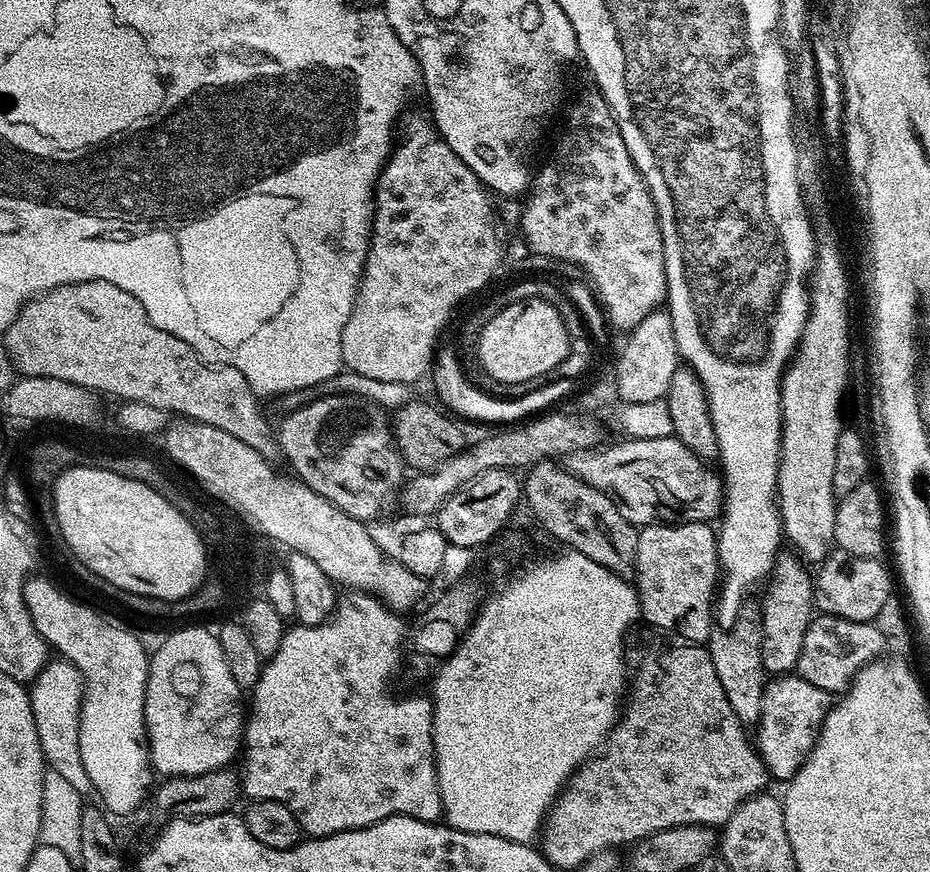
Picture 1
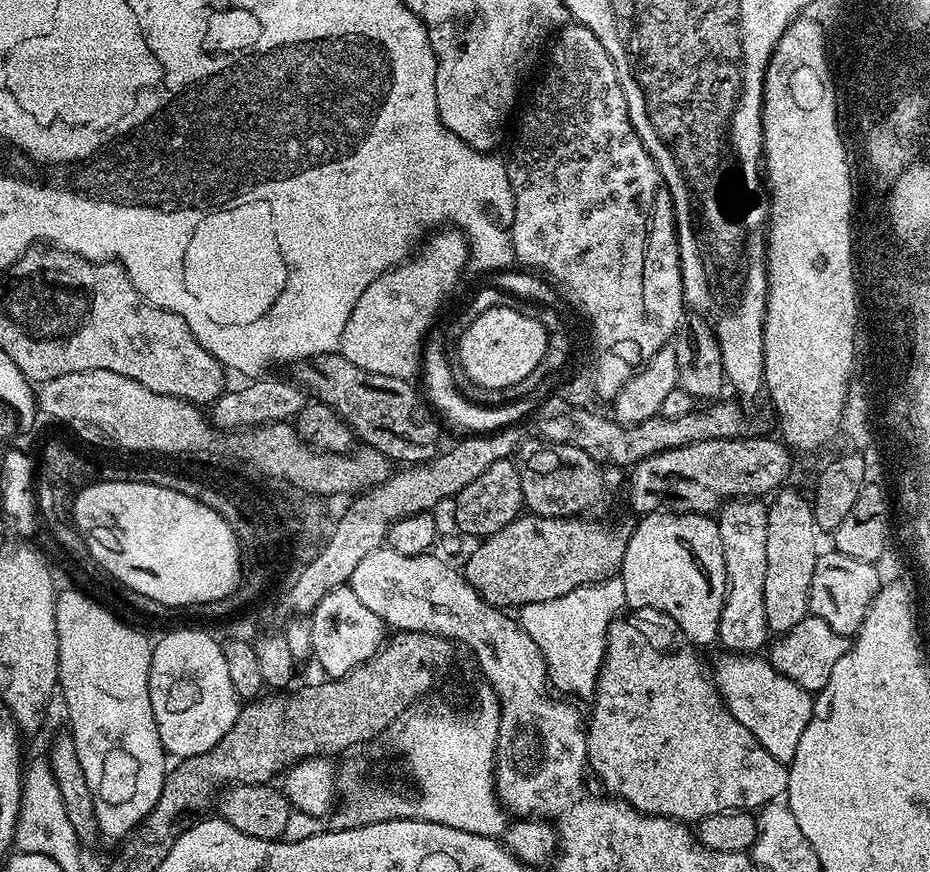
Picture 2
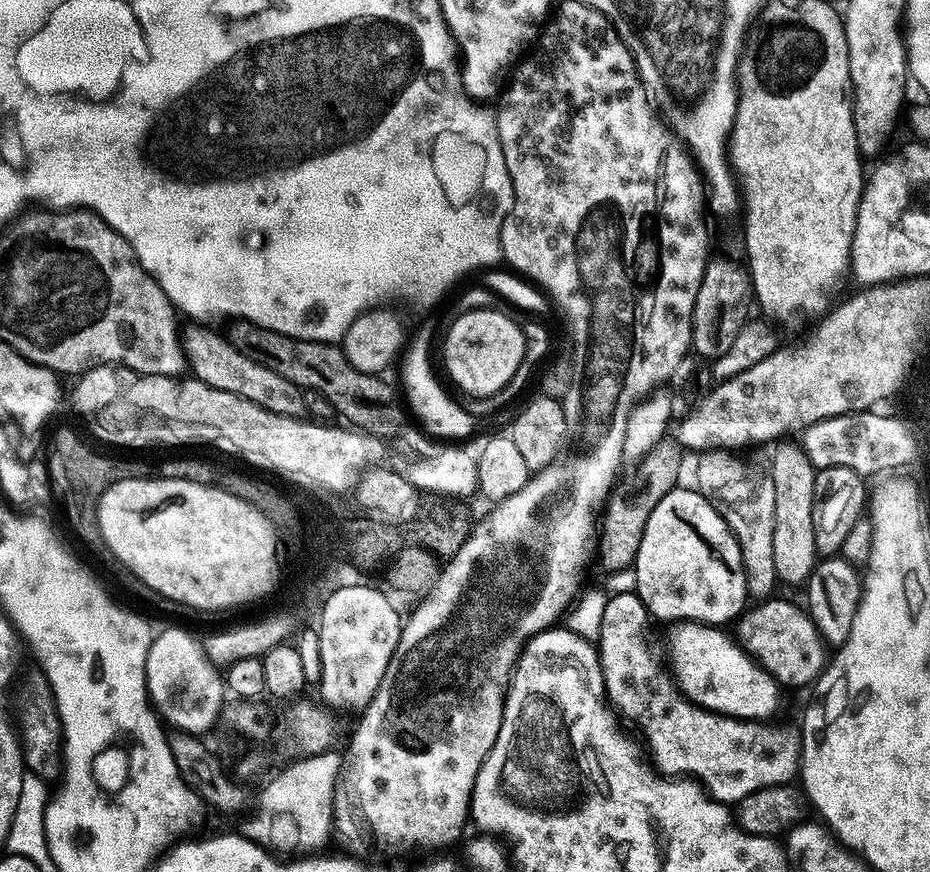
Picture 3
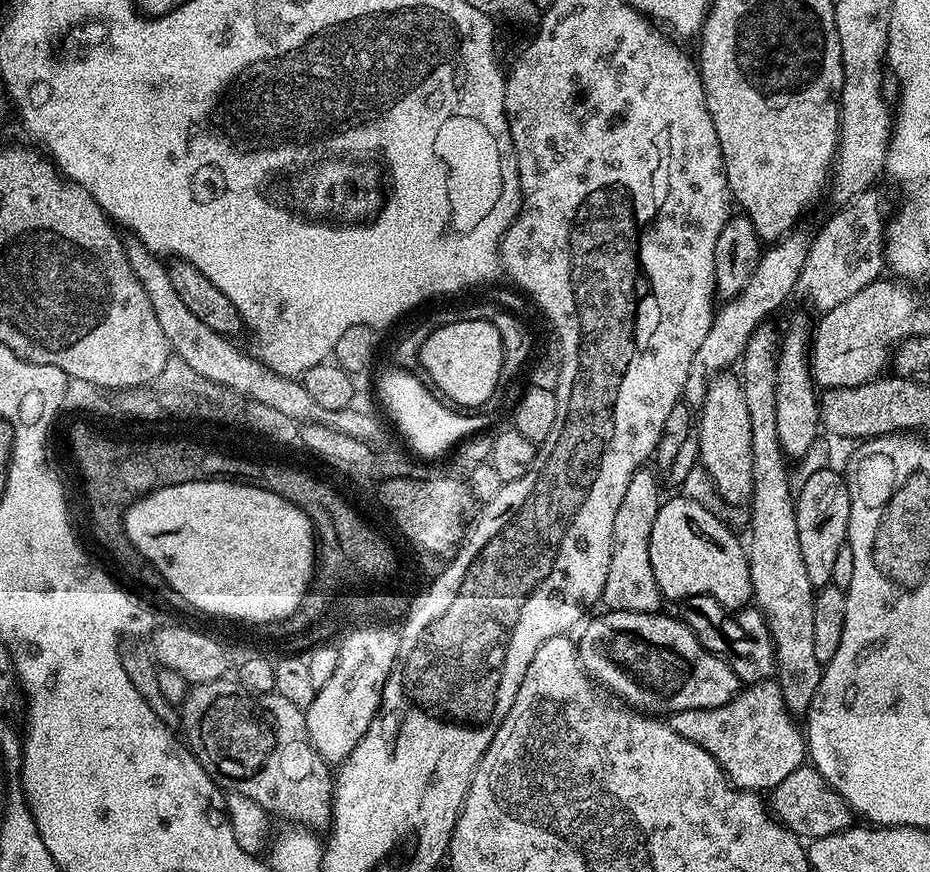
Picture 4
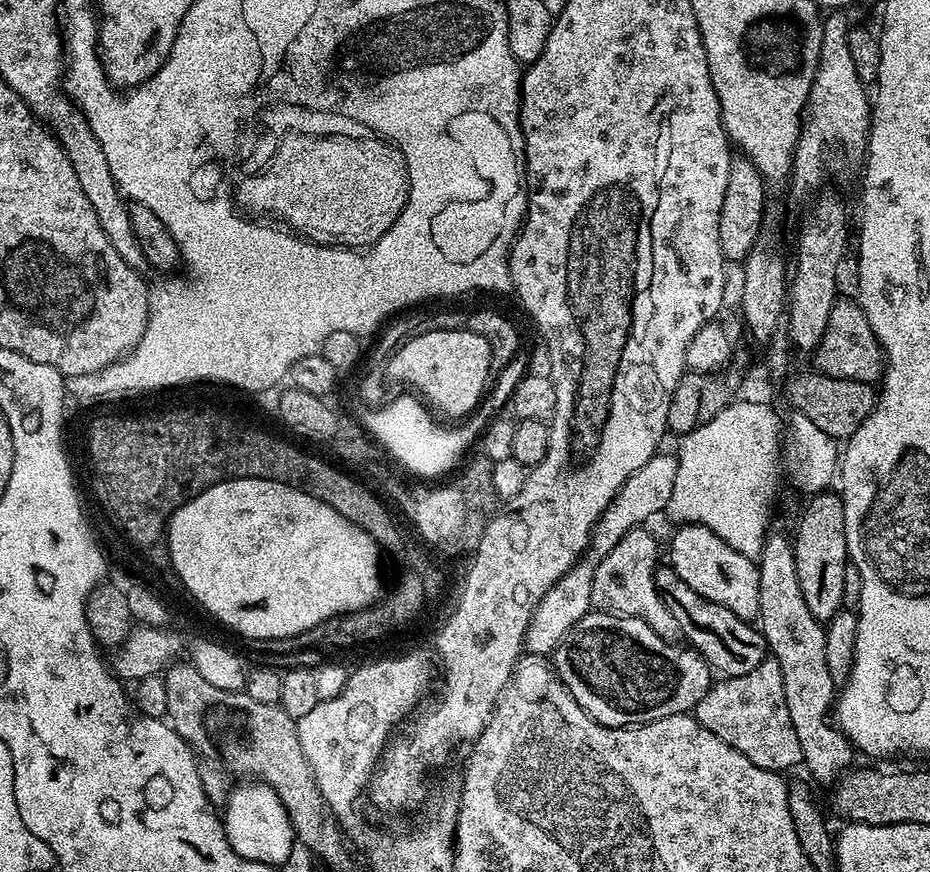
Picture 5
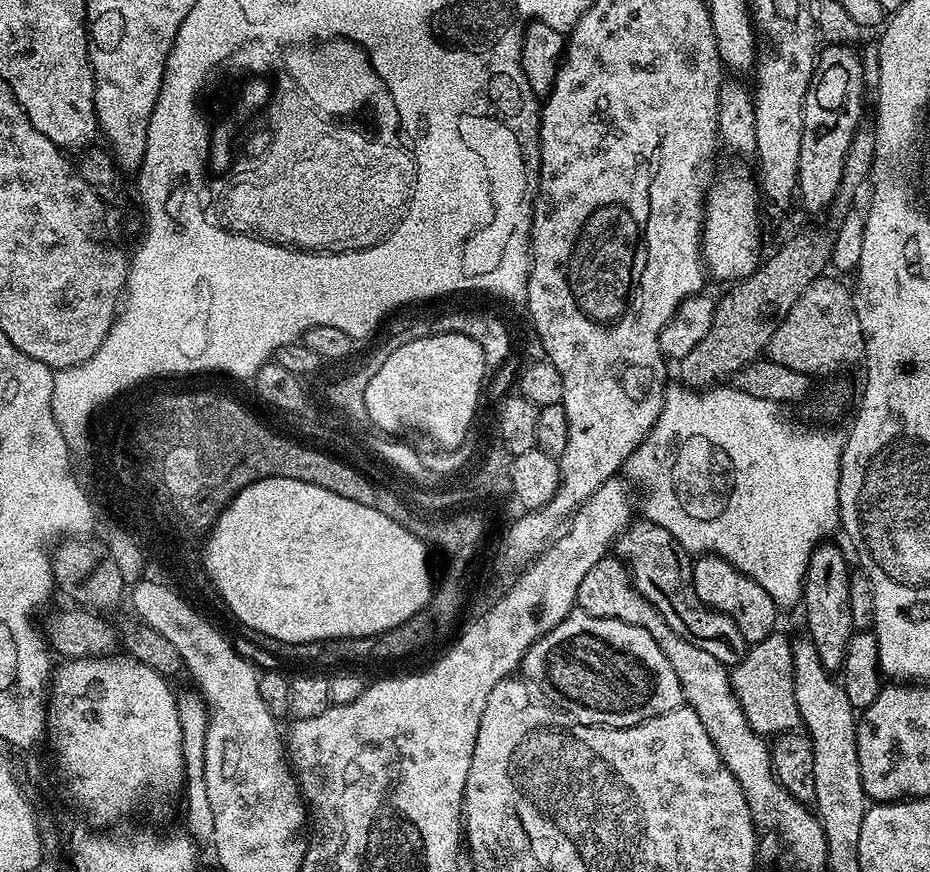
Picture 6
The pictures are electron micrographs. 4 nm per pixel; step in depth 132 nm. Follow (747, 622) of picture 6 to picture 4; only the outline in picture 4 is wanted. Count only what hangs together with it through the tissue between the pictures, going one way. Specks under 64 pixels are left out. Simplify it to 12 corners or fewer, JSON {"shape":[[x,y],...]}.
{"shape":[[679,494],[652,523],[665,601],[752,600],[745,545]]}

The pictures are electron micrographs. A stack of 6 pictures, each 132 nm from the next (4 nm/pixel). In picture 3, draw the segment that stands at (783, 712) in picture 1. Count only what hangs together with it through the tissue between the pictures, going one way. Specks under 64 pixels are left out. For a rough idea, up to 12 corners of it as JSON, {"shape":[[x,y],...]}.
{"shape":[[676,622],[670,675],[709,712],[767,721],[781,685],[719,627]]}

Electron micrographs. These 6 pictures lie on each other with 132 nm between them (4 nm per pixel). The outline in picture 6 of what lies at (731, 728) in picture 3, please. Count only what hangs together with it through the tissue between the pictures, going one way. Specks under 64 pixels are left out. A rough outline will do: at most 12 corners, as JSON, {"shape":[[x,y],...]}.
{"shape":[[777,630],[731,669],[765,738],[801,727],[792,640]]}

